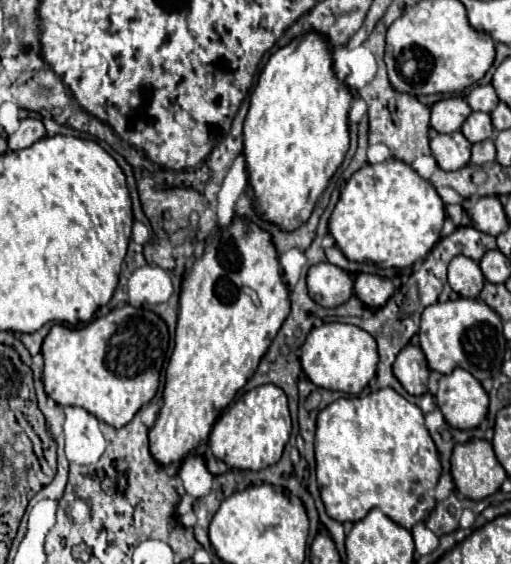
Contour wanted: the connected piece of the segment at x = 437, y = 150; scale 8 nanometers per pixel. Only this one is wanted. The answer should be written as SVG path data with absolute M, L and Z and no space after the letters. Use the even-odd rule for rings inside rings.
M454 131L448 135L436 135L430 141L432 155L434 155L438 167L444 171L456 171L456 169L462 169L464 165L468 165L470 147L472 147L470 141L460 131Z

